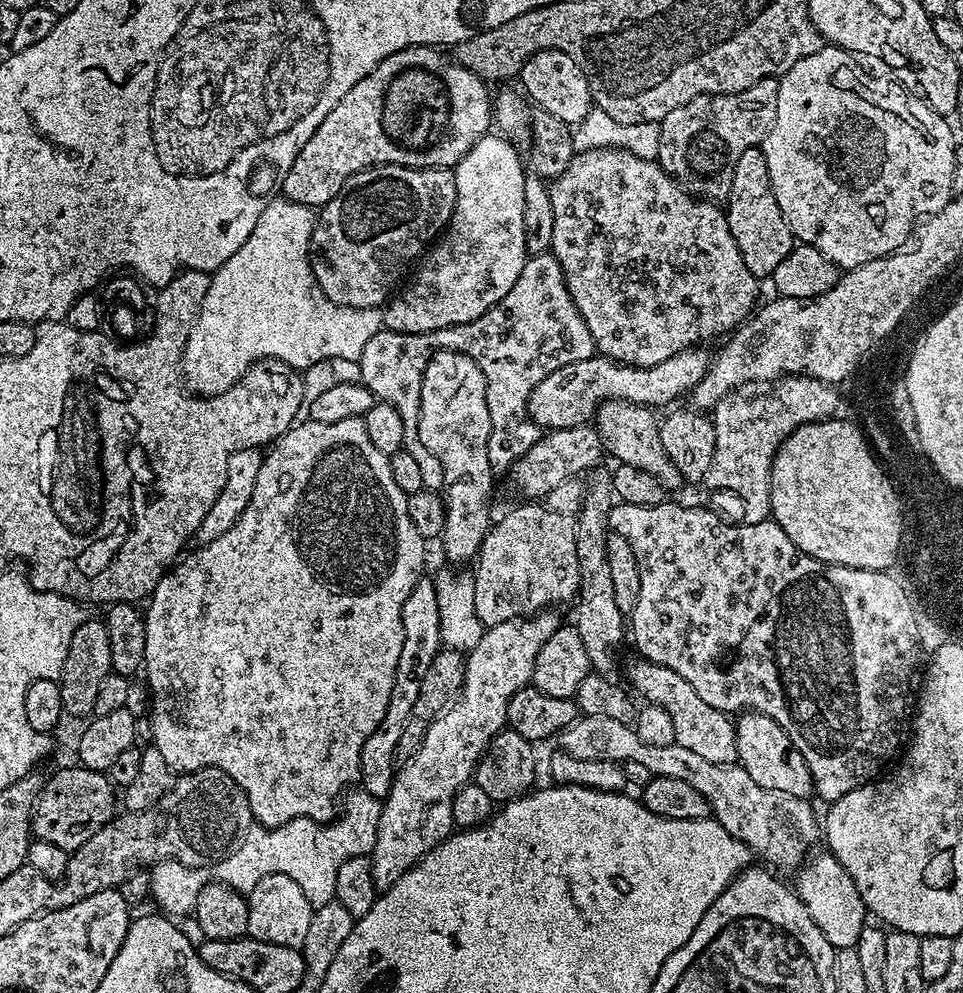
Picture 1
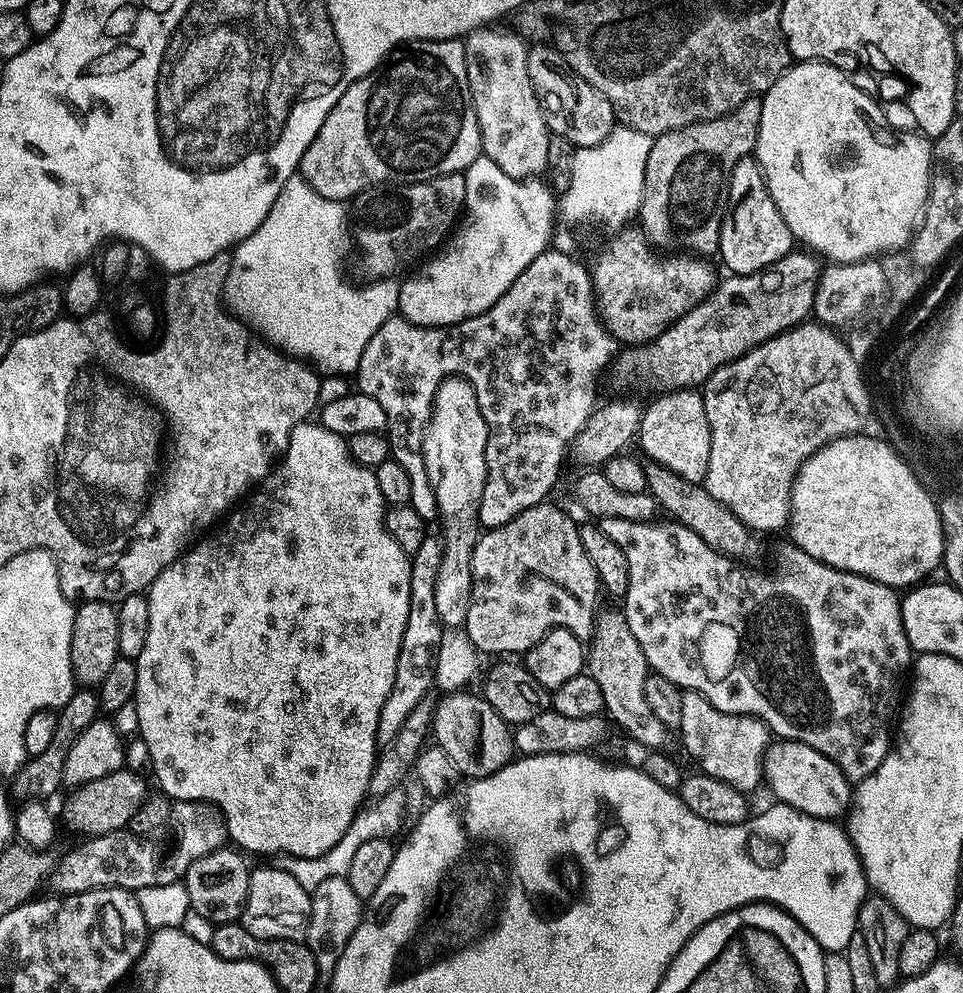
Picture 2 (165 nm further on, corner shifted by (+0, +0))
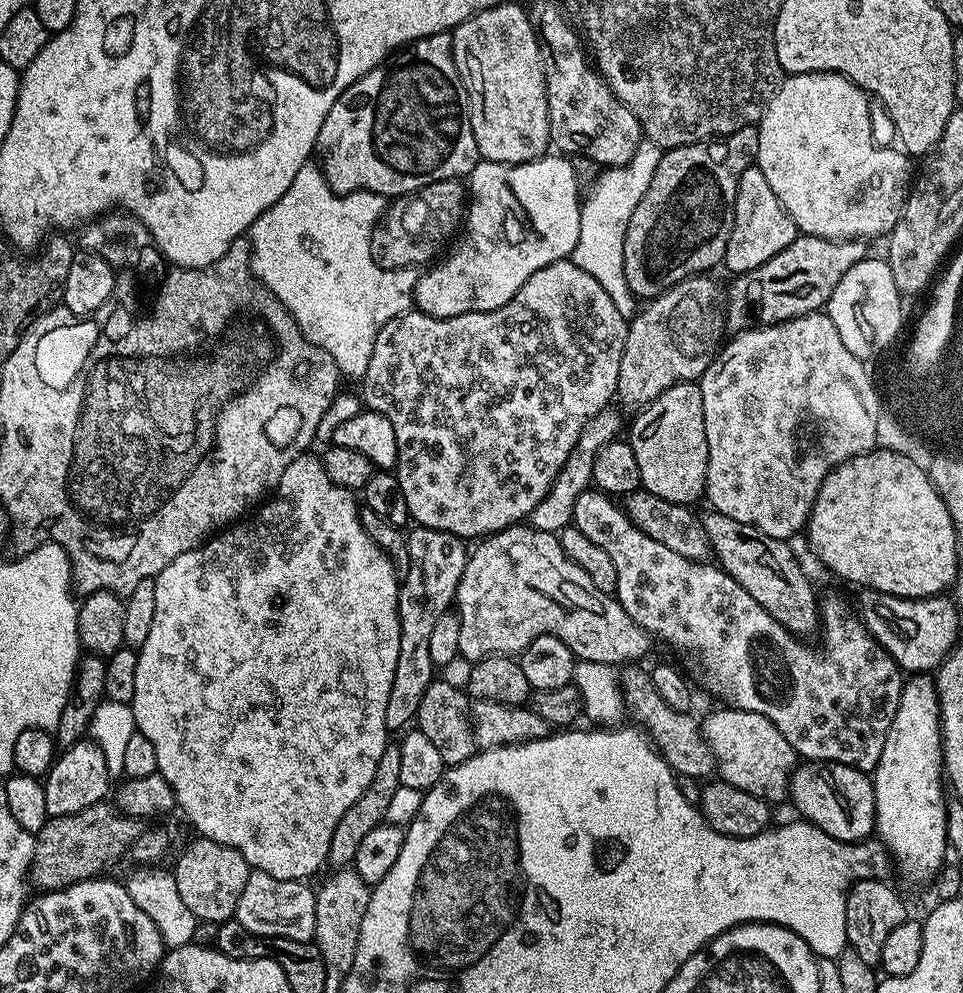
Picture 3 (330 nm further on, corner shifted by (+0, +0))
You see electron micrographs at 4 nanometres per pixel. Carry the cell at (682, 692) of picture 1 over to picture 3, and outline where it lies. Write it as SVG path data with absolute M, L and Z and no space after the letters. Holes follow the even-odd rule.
M720 706L700 722L702 737L707 742L719 779L761 798L786 794L789 774L797 763L798 756L778 727L770 719L749 708L739 709Z

